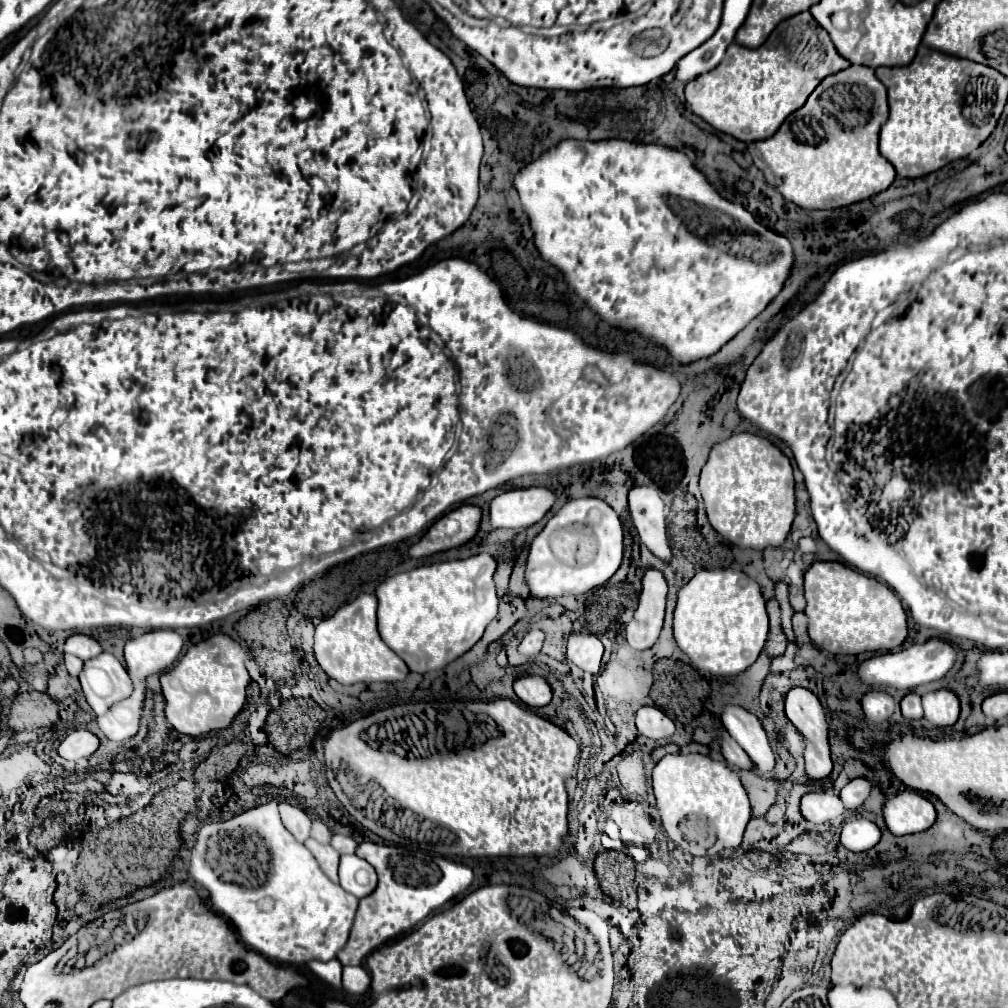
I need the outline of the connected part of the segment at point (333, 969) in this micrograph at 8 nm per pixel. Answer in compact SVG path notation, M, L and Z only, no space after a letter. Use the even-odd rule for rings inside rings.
M332 959L328 963L308 963L308 967L318 979L322 979L332 989L342 989L342 981L340 981L342 965L338 959Z

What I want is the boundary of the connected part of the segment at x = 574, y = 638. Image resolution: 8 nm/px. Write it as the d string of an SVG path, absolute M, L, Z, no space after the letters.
M570 635L568 637L566 659L586 673L592 673L592 675L598 673L602 653L604 653L604 647L600 639L596 639L594 635Z

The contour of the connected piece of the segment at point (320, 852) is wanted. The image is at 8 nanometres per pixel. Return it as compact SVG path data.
M306 839L304 845L316 857L316 861L318 861L320 869L324 871L324 875L332 883L338 883L338 859L340 859L340 853L336 849L332 849L330 845L322 845L322 843L314 841L314 839Z

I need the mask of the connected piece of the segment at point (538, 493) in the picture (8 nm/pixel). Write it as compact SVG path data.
M542 487L530 489L512 489L496 495L490 501L490 525L498 527L516 527L526 529L538 523L546 511L552 507L554 495Z

